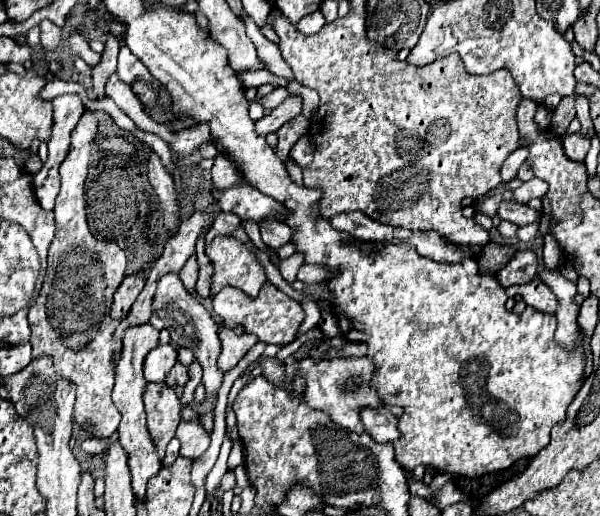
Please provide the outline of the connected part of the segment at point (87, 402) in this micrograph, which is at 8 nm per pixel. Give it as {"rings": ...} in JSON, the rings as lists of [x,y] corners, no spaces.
{"rings":[[[85,113],[81,117],[75,131],[71,133],[71,147],[59,169],[61,191],[57,195],[57,203],[53,209],[55,221],[57,221],[57,233],[49,247],[49,267],[45,273],[43,287],[39,291],[35,305],[29,309],[29,327],[33,331],[33,335],[31,335],[33,357],[49,355],[53,359],[53,369],[57,371],[57,375],[71,381],[77,387],[77,401],[75,401],[75,413],[73,413],[75,423],[81,429],[91,431],[95,437],[109,437],[121,421],[121,413],[117,413],[117,407],[111,401],[113,375],[115,375],[113,373],[113,365],[115,365],[113,341],[117,341],[115,331],[117,331],[119,321],[113,321],[109,317],[109,309],[111,309],[113,293],[117,291],[117,287],[121,285],[121,281],[125,277],[127,257],[125,257],[125,251],[117,243],[95,237],[87,223],[87,205],[85,205],[83,185],[87,179],[87,167],[91,161],[91,141],[93,141],[95,133],[97,133],[97,119],[89,113]]]}

